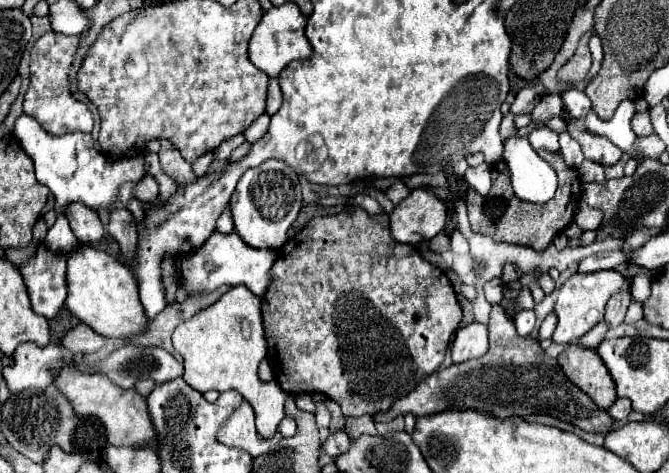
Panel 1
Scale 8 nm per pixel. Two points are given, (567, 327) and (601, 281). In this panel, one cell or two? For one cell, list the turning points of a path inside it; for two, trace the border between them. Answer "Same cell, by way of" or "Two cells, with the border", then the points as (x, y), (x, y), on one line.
Same cell, by way of (585, 302)

